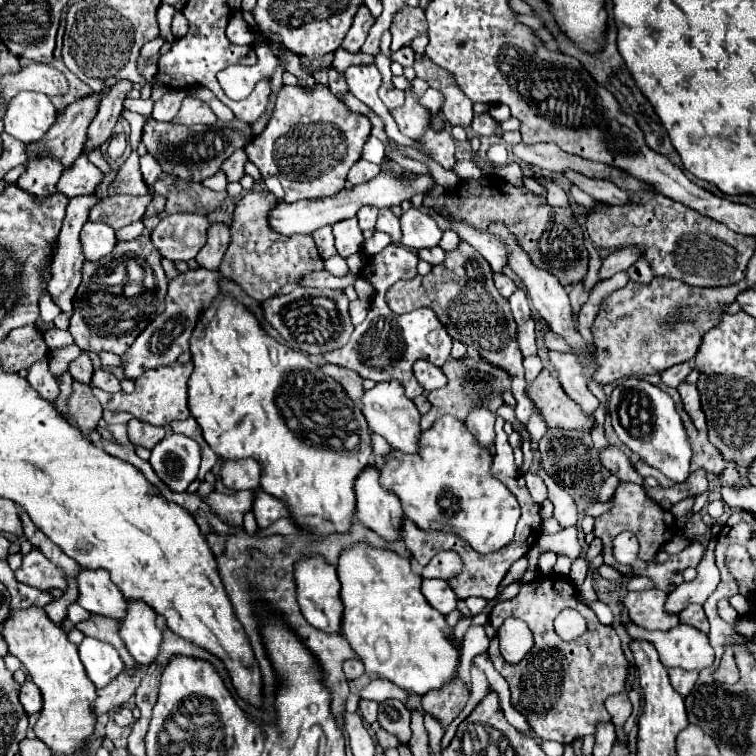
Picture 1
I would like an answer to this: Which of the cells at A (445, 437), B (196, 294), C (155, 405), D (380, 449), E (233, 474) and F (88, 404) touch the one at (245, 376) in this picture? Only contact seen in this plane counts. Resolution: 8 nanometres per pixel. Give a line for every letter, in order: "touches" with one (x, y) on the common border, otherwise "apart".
A: touches (387, 488)
B: touches (198, 318)
C: touches (187, 389)
D: touches (370, 445)
E: touches (254, 460)
F: apart

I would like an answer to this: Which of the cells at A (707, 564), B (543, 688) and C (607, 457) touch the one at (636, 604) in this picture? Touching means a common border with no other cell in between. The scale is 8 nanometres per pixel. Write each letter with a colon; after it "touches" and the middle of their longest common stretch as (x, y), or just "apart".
A: touches (666, 609)
B: apart
C: apart

